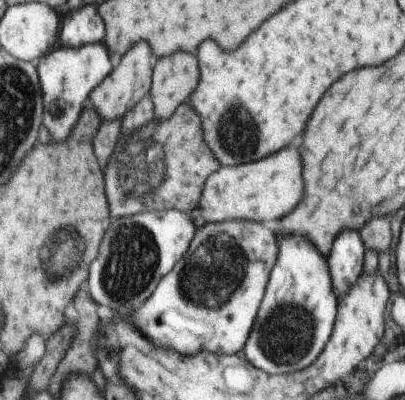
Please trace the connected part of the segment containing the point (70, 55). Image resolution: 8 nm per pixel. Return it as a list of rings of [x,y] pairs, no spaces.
[[[103,42],[85,43],[81,47],[59,47],[51,51],[37,63],[40,74],[41,95],[44,96],[45,129],[51,135],[51,141],[61,143],[71,135],[73,127],[79,121],[81,105],[93,87],[97,87],[103,77],[111,73],[109,51]]]

